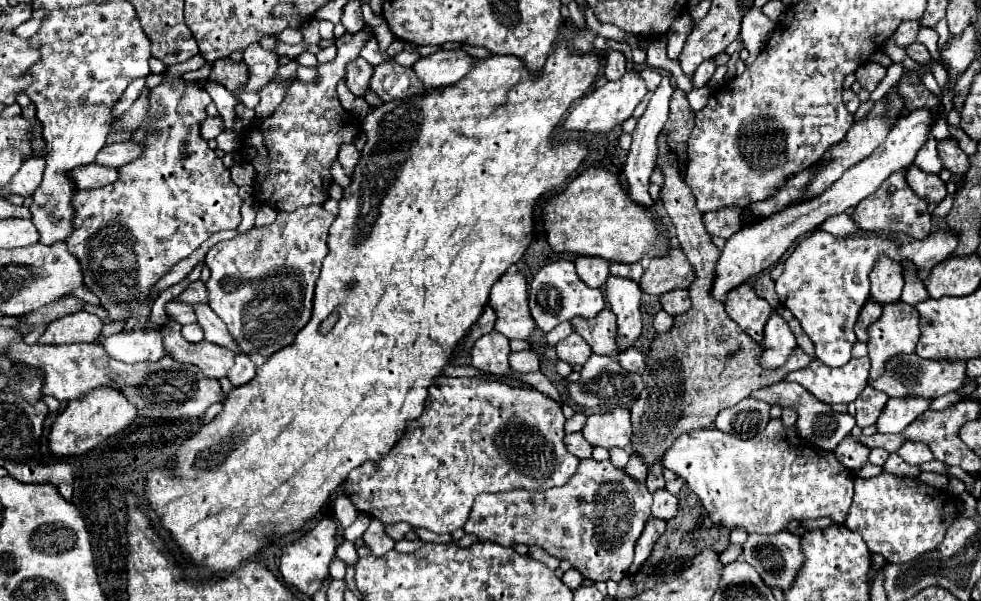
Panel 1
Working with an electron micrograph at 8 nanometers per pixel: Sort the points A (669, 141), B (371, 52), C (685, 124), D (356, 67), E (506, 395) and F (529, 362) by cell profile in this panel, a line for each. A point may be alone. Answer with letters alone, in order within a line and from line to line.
A C
B
D
E
F

